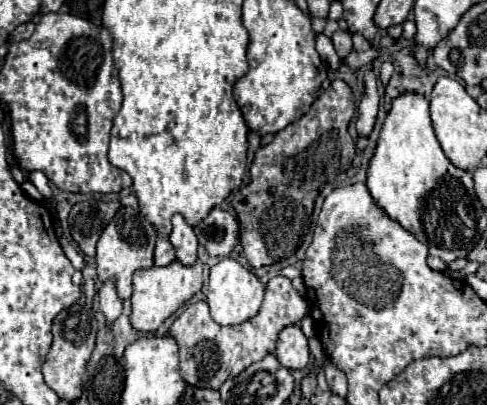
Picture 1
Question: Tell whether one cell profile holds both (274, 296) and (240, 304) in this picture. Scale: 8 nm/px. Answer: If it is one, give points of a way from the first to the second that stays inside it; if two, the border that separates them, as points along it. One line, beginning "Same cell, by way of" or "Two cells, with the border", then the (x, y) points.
Two cells, with the border (204, 299), (209, 305), (211, 316), (215, 322), (225, 326), (234, 326), (246, 322), (259, 312), (264, 300), (265, 287)

